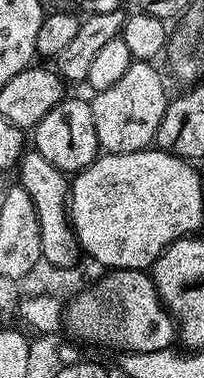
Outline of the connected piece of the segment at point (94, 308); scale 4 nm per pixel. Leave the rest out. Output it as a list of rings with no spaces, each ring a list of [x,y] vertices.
[[[118,269],[109,272],[96,286],[85,287],[67,302],[63,310],[63,328],[77,337],[75,340],[89,341],[92,345],[109,345],[124,353],[145,353],[172,349],[178,341],[178,326],[154,287],[151,276],[142,269]]]

